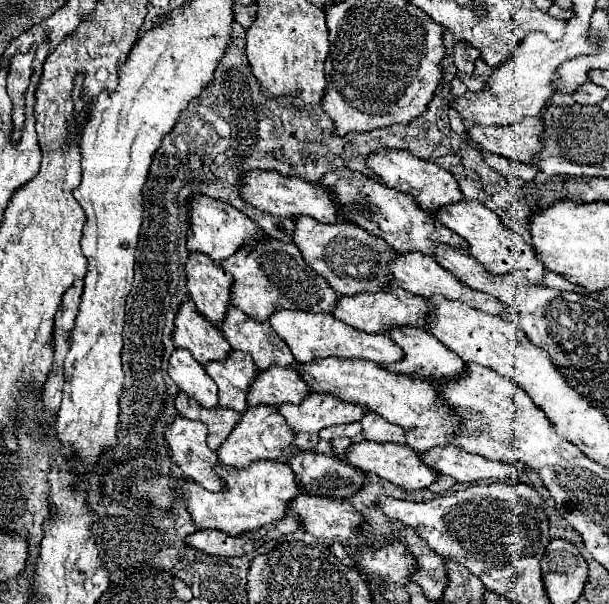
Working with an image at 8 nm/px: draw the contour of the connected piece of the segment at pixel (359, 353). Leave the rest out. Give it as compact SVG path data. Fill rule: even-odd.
M278 310L270 316L270 324L276 330L276 334L280 338L284 338L284 342L292 350L296 362L300 362L300 364L330 358L330 356L362 358L362 360L374 360L378 364L400 362L404 358L402 348L398 344L394 344L388 336L358 332L356 328L350 328L348 324L336 320L332 314L314 314L314 312L302 312L302 310Z

